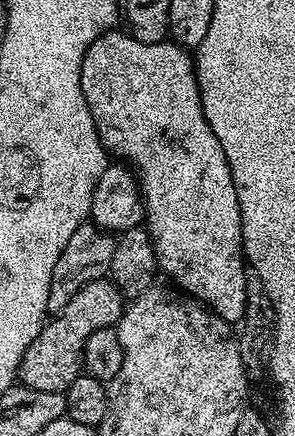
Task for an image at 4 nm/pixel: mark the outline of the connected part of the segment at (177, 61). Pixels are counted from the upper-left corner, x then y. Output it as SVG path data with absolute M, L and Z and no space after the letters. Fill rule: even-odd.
M115 28L106 31L95 40L88 48L86 59L82 62L82 91L86 97L88 108L94 117L94 123L98 129L98 135L102 141L102 147L107 155L129 164L136 171L137 183L140 187L141 197L145 203L144 229L150 234L154 242L154 255L158 261L158 269L164 275L171 278L173 285L181 293L191 297L196 302L202 303L207 310L213 310L226 322L231 324L241 323L247 317L246 312L246 272L248 263L242 252L242 213L240 204L236 200L236 188L232 180L232 172L228 168L228 160L224 154L224 148L220 140L214 134L206 113L202 107L202 88L198 81L198 71L195 59L187 47L179 46L173 40L157 42L156 44L144 44L136 40L129 32L123 32Z

